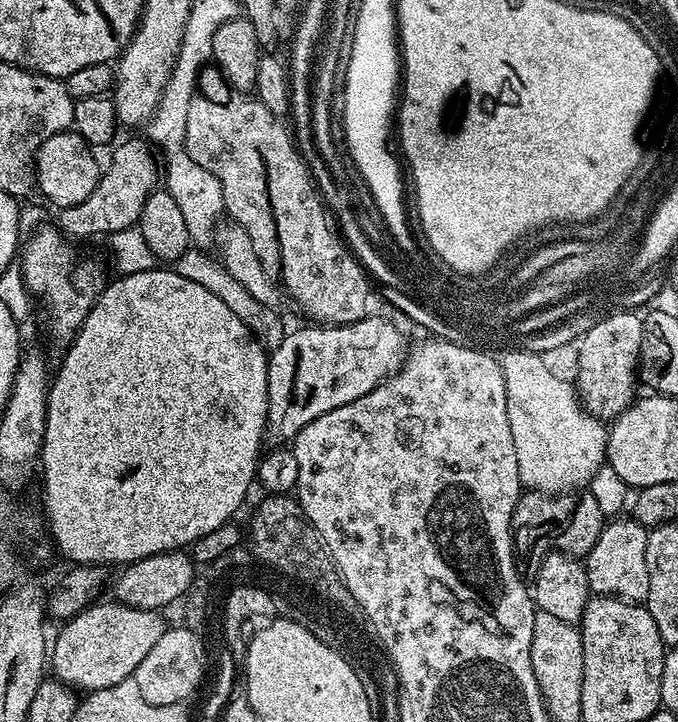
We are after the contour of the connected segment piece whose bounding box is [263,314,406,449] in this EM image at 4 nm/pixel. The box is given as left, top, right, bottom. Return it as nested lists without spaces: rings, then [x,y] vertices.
[[[369,314],[353,324],[308,326],[289,331],[268,356],[268,417],[263,447],[283,448],[314,418],[354,402],[404,362],[406,344],[400,328],[384,316]]]

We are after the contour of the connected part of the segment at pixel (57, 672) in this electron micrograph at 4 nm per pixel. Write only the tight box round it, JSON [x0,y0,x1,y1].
[50,602,166,693]

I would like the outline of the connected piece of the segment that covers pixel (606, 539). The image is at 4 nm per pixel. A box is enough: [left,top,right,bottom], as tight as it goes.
[586,518,650,601]

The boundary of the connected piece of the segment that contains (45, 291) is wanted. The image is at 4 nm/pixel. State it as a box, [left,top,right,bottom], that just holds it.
[18,227,106,354]

